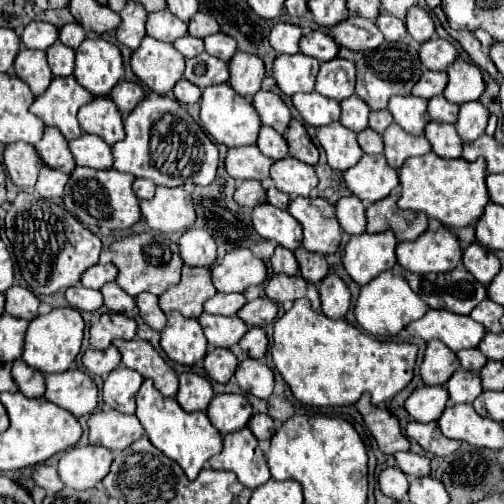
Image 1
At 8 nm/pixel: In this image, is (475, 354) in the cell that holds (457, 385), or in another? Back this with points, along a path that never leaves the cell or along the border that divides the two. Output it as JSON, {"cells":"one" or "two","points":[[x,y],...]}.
{"cells":"two","points":[[460,368],[466,369],[467,371],[471,371],[471,373],[479,374]]}

